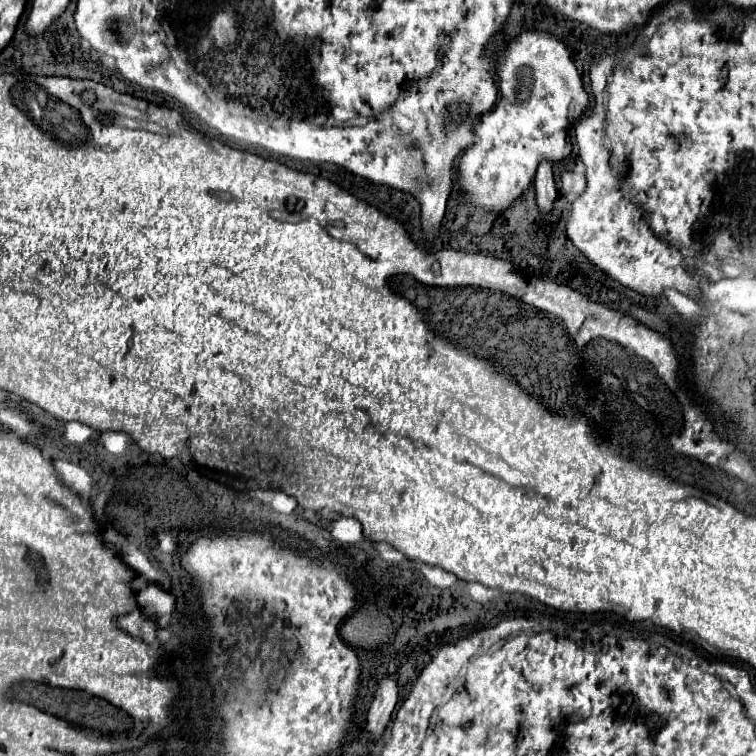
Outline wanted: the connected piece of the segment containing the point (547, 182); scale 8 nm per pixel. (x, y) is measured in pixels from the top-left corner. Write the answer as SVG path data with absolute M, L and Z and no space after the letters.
M542 161L538 171L536 171L536 179L534 179L534 189L536 189L536 203L540 213L550 213L554 199L558 195L556 187L554 187L554 175L552 175L552 163Z

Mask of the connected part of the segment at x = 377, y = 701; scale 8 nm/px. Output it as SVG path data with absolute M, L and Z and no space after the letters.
M388 675L380 681L378 693L370 705L368 711L368 719L366 719L366 729L372 735L372 739L380 737L390 721L390 715L396 707L398 701L398 683L396 683L396 675Z

